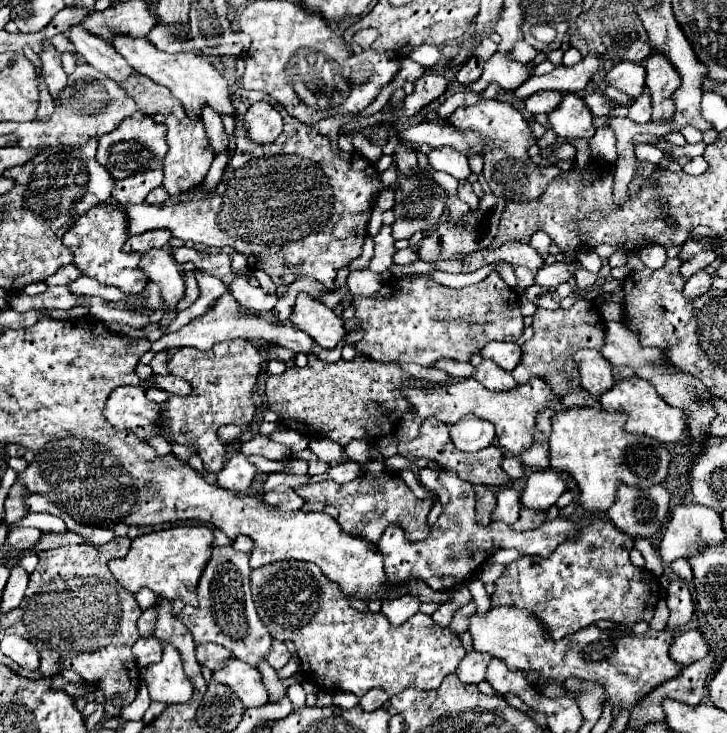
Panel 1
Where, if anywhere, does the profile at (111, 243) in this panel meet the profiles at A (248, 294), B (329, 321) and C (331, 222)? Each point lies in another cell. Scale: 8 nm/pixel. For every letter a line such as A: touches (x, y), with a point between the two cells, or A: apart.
A: apart
B: apart
C: touches (127, 219)

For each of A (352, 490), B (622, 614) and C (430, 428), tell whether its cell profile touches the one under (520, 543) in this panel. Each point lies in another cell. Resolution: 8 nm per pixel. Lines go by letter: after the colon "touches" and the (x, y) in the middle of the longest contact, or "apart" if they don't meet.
A: touches (403, 534)
B: touches (557, 545)
C: touches (457, 475)

